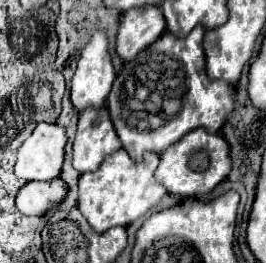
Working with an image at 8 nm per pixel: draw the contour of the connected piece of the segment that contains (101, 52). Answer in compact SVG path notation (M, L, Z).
M96 31L92 41L86 45L78 59L78 67L70 85L70 101L76 111L100 109L106 103L106 97L112 89L116 77L110 53L108 39L104 31Z

